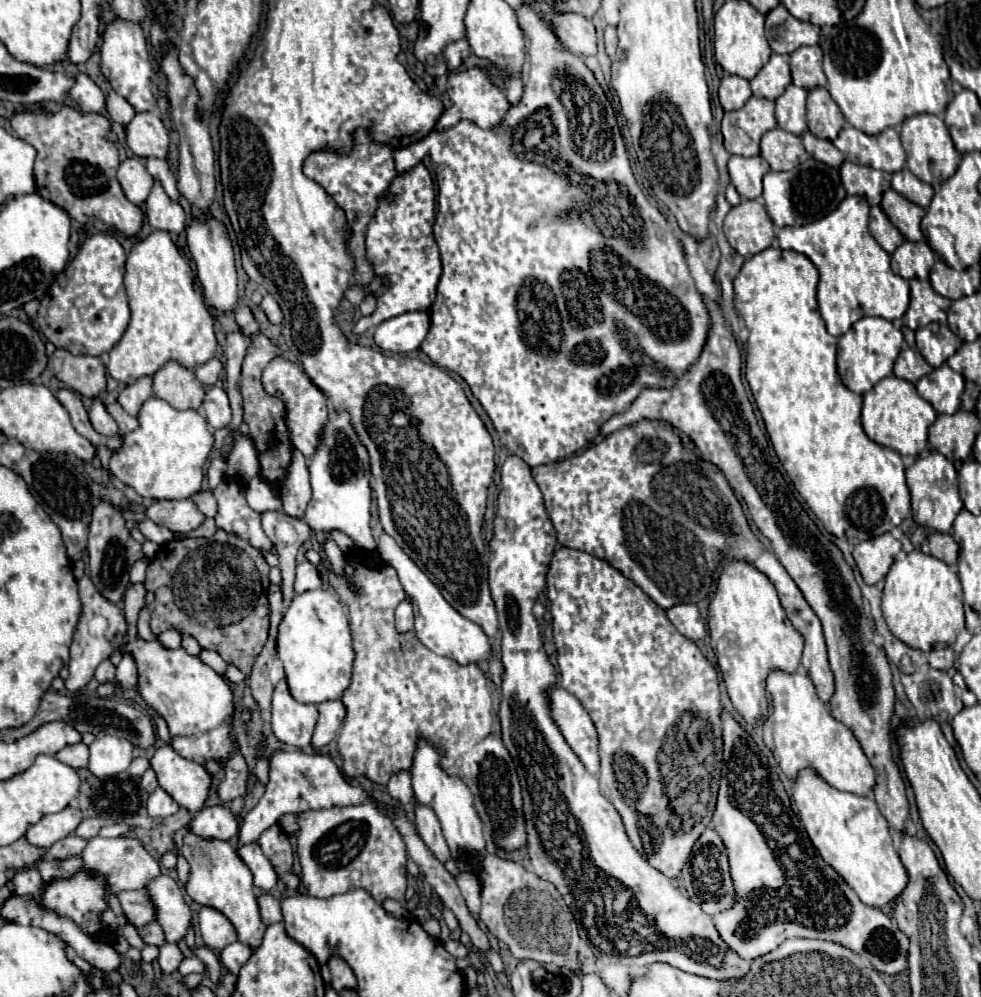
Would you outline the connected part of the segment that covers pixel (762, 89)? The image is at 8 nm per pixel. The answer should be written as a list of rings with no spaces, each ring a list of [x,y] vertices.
[[[776,52],[770,56],[768,64],[764,64],[762,70],[750,80],[754,96],[768,100],[776,100],[790,82],[790,56]]]

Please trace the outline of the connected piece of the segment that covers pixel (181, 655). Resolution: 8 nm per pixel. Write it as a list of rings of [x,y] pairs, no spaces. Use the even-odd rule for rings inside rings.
[[[136,638],[136,660],[140,670],[140,696],[150,708],[166,718],[172,734],[172,748],[180,756],[200,764],[204,764],[208,758],[220,760],[226,772],[218,786],[220,798],[230,802],[242,796],[246,792],[248,780],[246,762],[242,756],[228,758],[228,754],[234,750],[230,738],[234,706],[228,682],[224,682],[224,678],[206,666],[198,656],[190,656],[184,648],[164,648],[158,640]]]

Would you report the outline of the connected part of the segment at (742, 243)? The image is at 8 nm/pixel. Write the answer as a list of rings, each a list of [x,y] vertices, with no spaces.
[[[742,200],[724,218],[724,234],[742,256],[754,256],[774,242],[774,224],[758,200]]]

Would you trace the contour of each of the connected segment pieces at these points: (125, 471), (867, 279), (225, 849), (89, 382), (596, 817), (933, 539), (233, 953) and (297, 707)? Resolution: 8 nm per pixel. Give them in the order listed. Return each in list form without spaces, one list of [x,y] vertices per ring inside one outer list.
[[[152,396],[138,412],[138,430],[122,434],[122,446],[110,458],[110,472],[140,496],[152,500],[184,500],[200,490],[204,462],[214,444],[208,422],[196,410],[176,410],[166,400]]]
[[[846,196],[846,200],[842,200],[842,204],[822,220],[798,228],[786,226],[778,230],[782,250],[800,252],[818,268],[818,308],[826,322],[826,330],[832,336],[842,336],[862,316],[880,316],[892,322],[902,318],[908,308],[908,280],[892,272],[890,256],[886,250],[878,248],[878,242],[870,236],[868,220],[870,206],[866,198]]]
[[[188,830],[184,834],[184,844],[182,844],[180,854],[190,864],[190,878],[186,882],[186,894],[194,902],[222,912],[234,924],[238,932],[238,940],[248,940],[248,934],[254,932],[254,940],[248,940],[248,944],[260,946],[266,926],[260,920],[258,902],[254,896],[252,872],[242,862],[242,858],[236,854],[236,848],[226,840],[216,840],[216,838],[208,840],[202,836],[194,836],[194,832]]]
[[[58,348],[50,356],[48,368],[70,390],[86,398],[96,398],[106,388],[106,368],[96,356],[74,356]]]
[[[508,456],[508,460],[502,464],[502,480],[500,480],[500,494],[498,494],[498,512],[494,518],[494,538],[490,540],[490,564],[488,564],[488,582],[490,582],[490,592],[492,592],[492,600],[496,604],[496,612],[498,612],[498,620],[500,620],[500,630],[502,630],[502,702],[500,702],[500,722],[502,722],[502,738],[504,744],[510,752],[510,756],[514,758],[516,766],[518,766],[518,776],[520,776],[520,784],[522,784],[522,796],[524,796],[524,816],[526,816],[526,830],[528,830],[528,858],[530,858],[530,866],[532,870],[542,878],[548,880],[556,886],[556,890],[562,894],[564,902],[568,904],[568,908],[574,914],[574,920],[580,928],[580,938],[586,940],[586,946],[594,952],[594,956],[606,964],[614,962],[620,956],[640,956],[646,952],[650,954],[650,960],[656,962],[666,962],[674,968],[680,968],[688,974],[696,974],[696,976],[704,976],[704,978],[712,978],[712,980],[742,980],[748,976],[750,972],[750,964],[746,960],[742,960],[736,952],[730,952],[730,948],[726,948],[726,942],[718,936],[718,930],[714,928],[714,920],[712,916],[708,916],[706,912],[702,912],[702,908],[698,908],[698,904],[694,904],[682,890],[678,890],[664,874],[660,874],[656,868],[652,868],[632,846],[632,842],[628,840],[626,832],[624,832],[624,824],[620,820],[620,814],[616,812],[616,808],[610,804],[610,800],[606,800],[600,790],[598,790],[598,776],[588,774],[586,768],[582,768],[582,762],[578,760],[578,756],[574,756],[574,750],[566,744],[566,740],[562,740],[562,732],[558,732],[558,726],[554,724],[554,720],[550,720],[550,708],[546,708],[546,688],[554,688],[556,686],[556,672],[554,666],[548,660],[548,654],[542,646],[542,636],[540,636],[540,628],[538,622],[532,614],[532,606],[538,600],[538,594],[544,590],[546,586],[546,572],[548,572],[548,564],[556,546],[556,532],[552,528],[552,522],[546,514],[544,502],[542,502],[542,494],[530,474],[530,466],[518,458],[518,456]]]
[[[932,532],[928,536],[928,548],[934,558],[938,558],[946,564],[956,564],[956,560],[958,560],[958,544],[954,542],[954,538],[950,534]]]
[[[234,942],[234,944],[230,944],[230,946],[226,946],[226,948],[222,950],[220,960],[222,960],[222,964],[224,964],[232,974],[238,974],[240,968],[242,968],[242,964],[246,964],[246,960],[250,958],[250,954],[252,954],[252,948],[250,948],[250,946],[246,946],[246,944],[242,944],[242,942]]]
[[[280,680],[272,696],[272,730],[276,738],[294,748],[308,748],[316,720],[316,706],[296,702],[288,692],[286,680]]]

